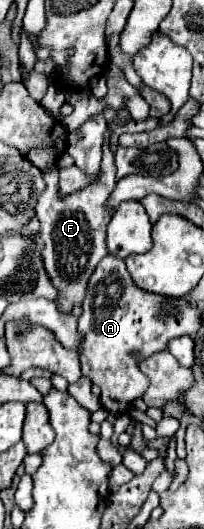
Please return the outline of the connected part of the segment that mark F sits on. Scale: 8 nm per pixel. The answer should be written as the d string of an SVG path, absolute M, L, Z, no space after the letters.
M108 132L104 144L102 158L102 176L94 186L88 186L80 192L74 192L66 198L58 196L58 166L50 166L42 170L42 178L46 188L38 196L36 216L40 220L40 238L42 238L42 258L46 264L46 272L50 272L50 280L62 292L58 304L62 304L62 312L70 312L74 302L82 302L86 294L86 284L90 280L90 272L94 272L96 264L108 254L106 248L106 226L110 222L110 210L104 208L110 192L114 190L114 156L108 146Z

